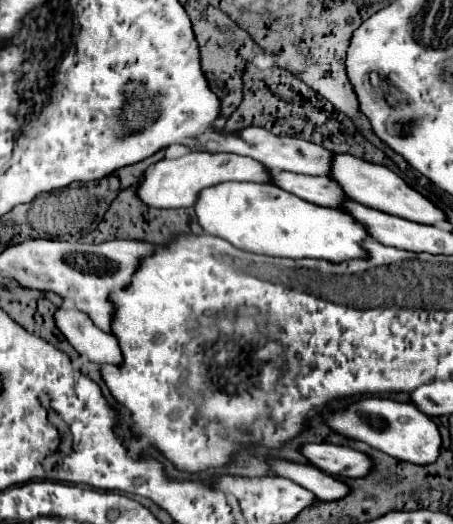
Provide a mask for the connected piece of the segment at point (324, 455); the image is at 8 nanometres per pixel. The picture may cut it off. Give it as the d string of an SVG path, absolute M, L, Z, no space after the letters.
M307 443L299 447L299 453L311 465L333 477L365 477L371 471L371 459L349 447Z

